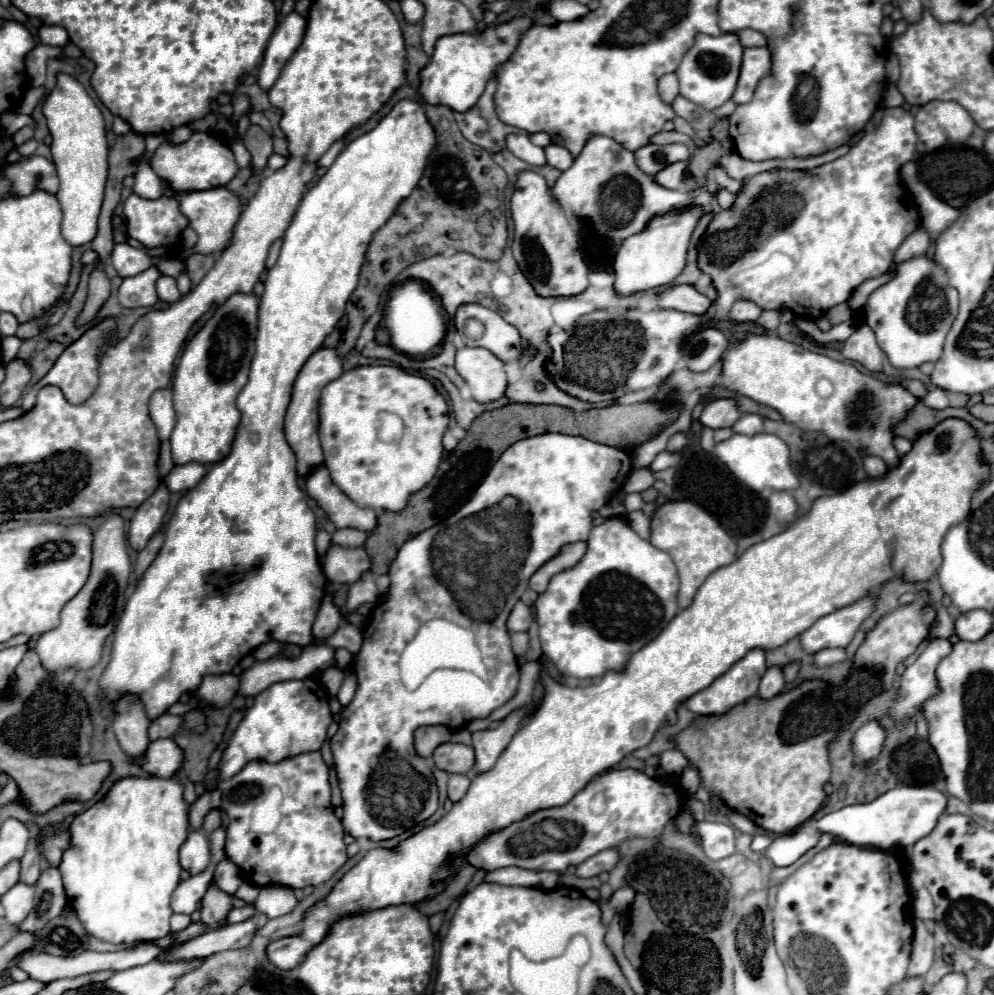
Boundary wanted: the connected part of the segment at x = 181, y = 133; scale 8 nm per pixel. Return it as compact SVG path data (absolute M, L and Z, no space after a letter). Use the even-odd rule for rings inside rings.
M180 126L180 128L174 128L174 130L170 132L170 142L172 142L172 144L184 144L190 136L192 136L190 126Z

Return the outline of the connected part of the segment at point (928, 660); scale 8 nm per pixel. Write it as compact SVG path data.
M932 640L920 658L904 670L896 704L892 706L892 716L896 720L918 714L922 702L936 692L934 670L936 664L950 652L950 648L952 644L948 640Z

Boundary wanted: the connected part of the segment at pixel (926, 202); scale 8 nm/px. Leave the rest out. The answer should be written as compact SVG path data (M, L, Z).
M912 160L912 162L904 164L900 174L902 174L906 188L912 192L912 196L918 204L918 210L920 210L920 216L922 216L922 226L932 234L932 238L936 238L944 228L948 228L948 224L952 224L952 220L956 220L960 210L938 200L928 190L928 186L918 176L918 162Z

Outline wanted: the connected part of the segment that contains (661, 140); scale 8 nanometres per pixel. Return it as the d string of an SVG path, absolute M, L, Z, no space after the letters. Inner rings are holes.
M658 132L656 136L650 138L652 144L672 144L672 142L684 142L688 146L694 146L694 142L686 136L686 134L680 134L680 132Z

